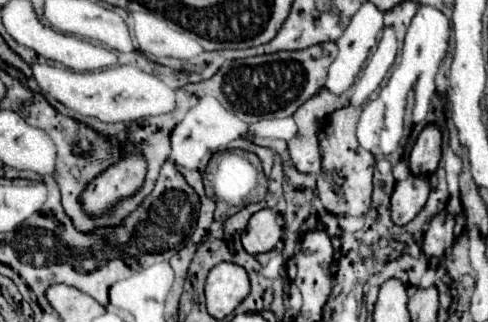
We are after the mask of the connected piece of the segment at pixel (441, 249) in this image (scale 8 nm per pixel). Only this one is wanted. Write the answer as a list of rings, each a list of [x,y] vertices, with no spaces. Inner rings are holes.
[[[447,210],[435,214],[425,230],[425,240],[423,240],[423,252],[427,256],[443,256],[447,248],[453,246],[455,234],[453,234],[453,226],[455,226],[455,216]]]

